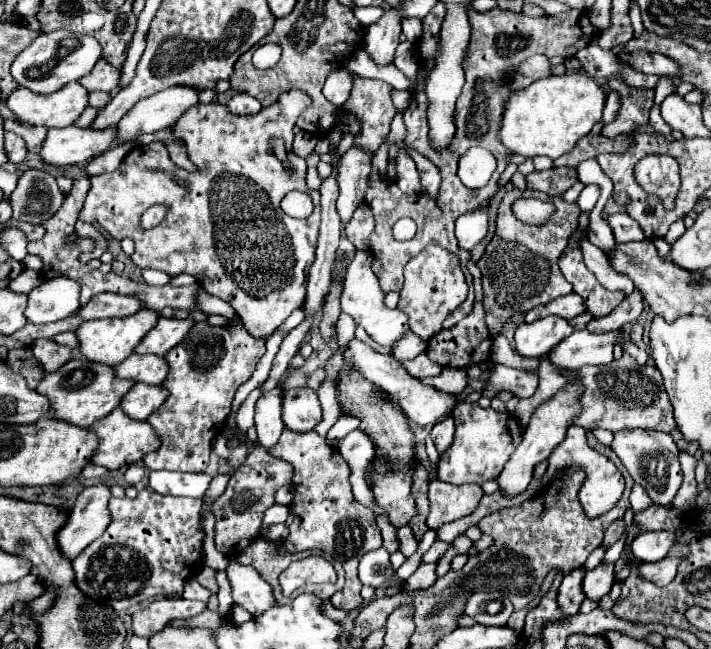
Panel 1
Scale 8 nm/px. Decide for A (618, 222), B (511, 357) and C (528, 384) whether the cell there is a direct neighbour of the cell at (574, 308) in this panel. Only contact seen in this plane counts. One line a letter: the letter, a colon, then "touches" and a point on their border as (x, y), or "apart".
A: apart
B: apart
C: apart

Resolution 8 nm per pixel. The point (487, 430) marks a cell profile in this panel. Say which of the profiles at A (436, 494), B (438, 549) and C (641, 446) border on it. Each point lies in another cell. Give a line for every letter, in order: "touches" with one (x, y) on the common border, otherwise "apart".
A: touches (457, 484)
B: apart
C: apart

